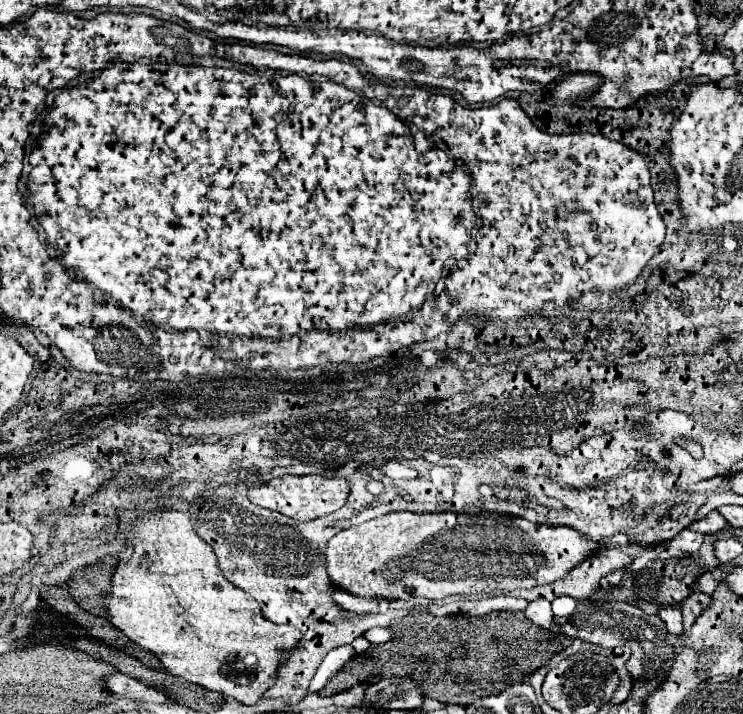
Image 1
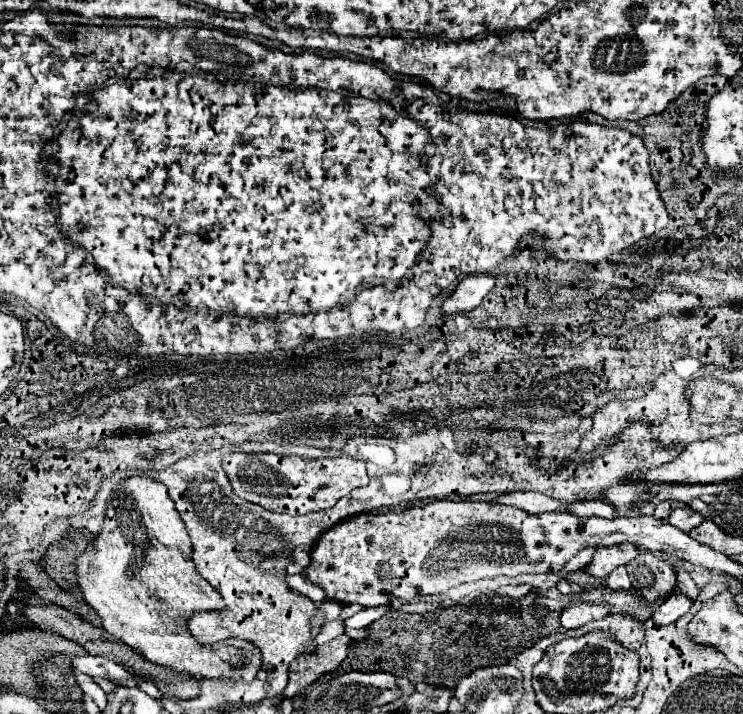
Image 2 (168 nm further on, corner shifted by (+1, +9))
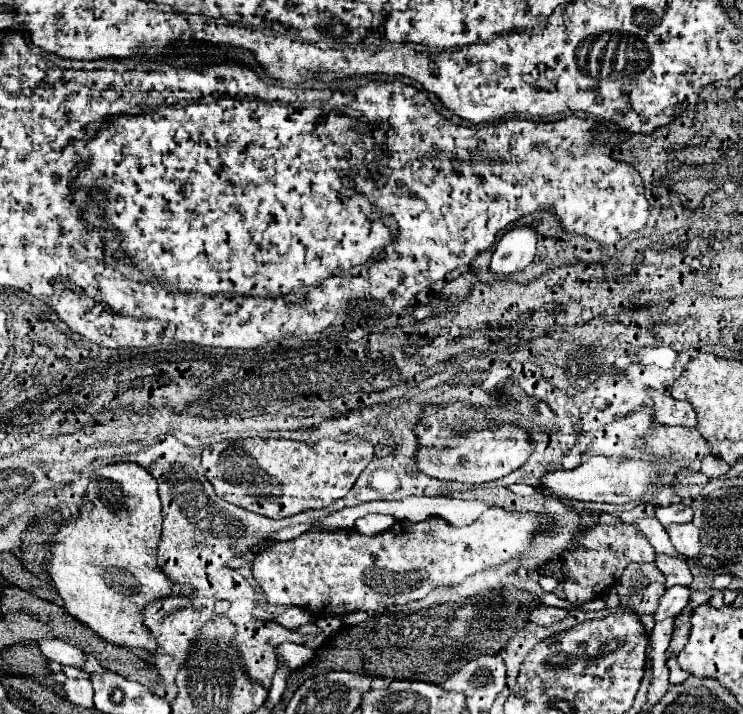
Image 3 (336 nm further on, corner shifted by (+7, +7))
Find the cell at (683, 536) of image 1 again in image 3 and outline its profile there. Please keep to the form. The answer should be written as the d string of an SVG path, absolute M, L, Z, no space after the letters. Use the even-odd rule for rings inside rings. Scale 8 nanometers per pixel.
M684 503L678 505L666 505L666 507L656 507L654 517L664 525L674 525L674 523L690 523L692 521L692 509Z

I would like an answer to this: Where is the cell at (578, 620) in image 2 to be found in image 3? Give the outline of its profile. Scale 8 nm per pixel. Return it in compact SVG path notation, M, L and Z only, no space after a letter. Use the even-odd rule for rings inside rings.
M538 605L538 607L534 607L528 613L528 621L534 621L536 625L550 625L550 623L556 623L556 621L560 621L564 617L566 617L566 611L564 609L544 607L544 605Z

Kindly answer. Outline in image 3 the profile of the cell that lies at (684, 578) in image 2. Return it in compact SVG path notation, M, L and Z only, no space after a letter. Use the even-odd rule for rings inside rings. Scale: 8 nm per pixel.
M658 553L654 563L666 577L666 583L664 583L666 589L674 587L674 585L690 585L692 583L692 573L690 573L690 569L682 557Z

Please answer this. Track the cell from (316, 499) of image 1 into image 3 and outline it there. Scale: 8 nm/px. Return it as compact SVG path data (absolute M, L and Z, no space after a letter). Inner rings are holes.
M238 439L238 441L220 441L202 451L202 467L206 471L208 481L212 483L216 495L222 499L264 515L272 519L290 517L308 509L324 509L332 501L342 499L358 479L358 475L366 469L366 465L374 457L374 445L366 439L350 439L350 441L334 441L320 439L318 443L294 441L294 439Z

